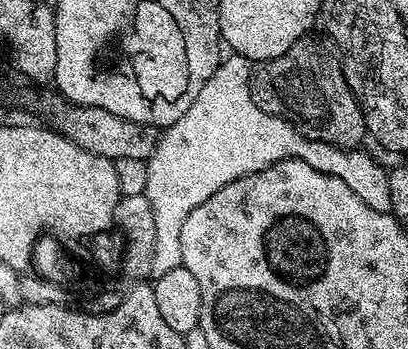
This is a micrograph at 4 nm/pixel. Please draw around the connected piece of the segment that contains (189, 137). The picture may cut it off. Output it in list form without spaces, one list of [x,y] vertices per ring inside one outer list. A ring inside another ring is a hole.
[[[226,56],[215,75],[203,83],[203,91],[195,95],[195,103],[187,107],[185,114],[158,136],[155,151],[149,156],[144,194],[151,203],[151,211],[155,211],[154,278],[182,268],[179,235],[183,223],[187,223],[187,215],[191,215],[199,203],[211,199],[211,195],[227,183],[235,183],[235,179],[263,171],[276,161],[285,161],[289,157],[315,167],[315,171],[343,179],[343,183],[347,183],[347,187],[351,187],[367,207],[380,213],[391,210],[391,187],[386,166],[361,153],[360,148],[346,151],[336,145],[307,139],[291,122],[263,111],[251,95],[249,58],[232,56]]]

